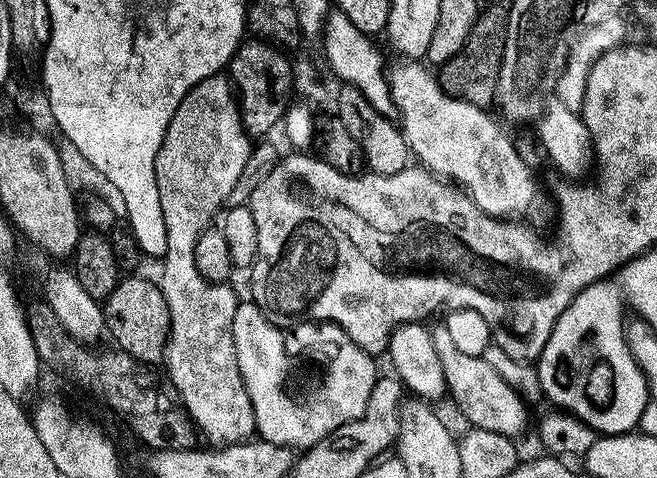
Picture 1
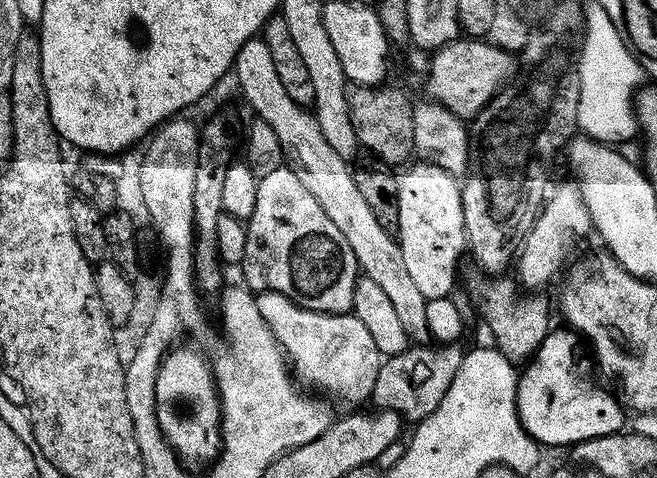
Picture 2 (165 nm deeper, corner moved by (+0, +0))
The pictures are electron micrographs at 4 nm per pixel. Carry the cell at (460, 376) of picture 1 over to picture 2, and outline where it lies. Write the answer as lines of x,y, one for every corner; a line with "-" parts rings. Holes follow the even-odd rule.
253,38
241,46
236,55
234,65
241,82
242,99
256,111
259,119
265,120
274,134
278,134
278,142
282,146
287,163
293,172
298,174
300,186
308,195
326,210
326,214
349,242
354,257
359,264
359,271
365,277
374,280
375,285
383,289
390,298
395,313
398,314
402,329
409,341
424,346
430,337
426,326
426,306
428,300
417,289
417,283
409,275
403,262
400,241
393,233
378,226
378,218
370,211
370,206
362,198
356,185
356,177
346,165
345,157
340,156
326,138
322,138
322,130
318,126
315,115
305,105
294,102
290,94
282,87
282,81
270,59
270,46
266,46
263,38

